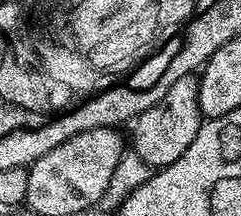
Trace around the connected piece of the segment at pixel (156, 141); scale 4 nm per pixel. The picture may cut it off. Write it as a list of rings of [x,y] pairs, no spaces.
[[[194,74],[184,76],[164,92],[164,100],[160,100],[148,112],[137,115],[134,126],[134,142],[132,149],[139,153],[142,160],[151,168],[171,166],[184,152],[188,152],[188,144],[196,140],[196,132],[204,119],[198,103],[198,78]]]

